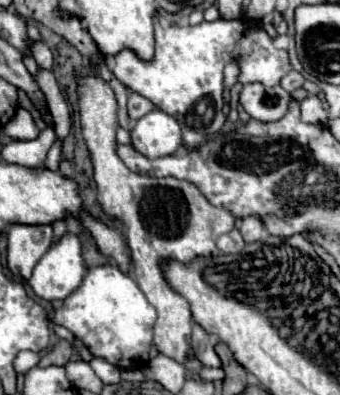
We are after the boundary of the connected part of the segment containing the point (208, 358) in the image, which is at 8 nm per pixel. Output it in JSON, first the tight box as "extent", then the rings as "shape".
{"extent":[193,325,221,367],"shape":[[[193,325],[193,351],[205,367],[221,367],[221,361],[213,351],[209,333],[205,333],[205,329],[199,325]]]}

